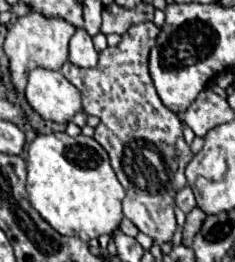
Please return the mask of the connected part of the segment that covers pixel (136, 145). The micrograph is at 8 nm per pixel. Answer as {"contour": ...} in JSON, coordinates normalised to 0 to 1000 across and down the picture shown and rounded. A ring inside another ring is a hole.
{"contour":[[[647,84],[579,92],[545,107],[502,176],[460,176],[426,198],[417,252],[340,260],[281,237],[255,275],[349,351],[357,427],[426,450],[426,473],[400,489],[400,534],[460,580],[477,641],[536,725],[528,824],[655,924],[698,931],[732,916],[749,878],[740,748],[791,710],[783,641],[817,580],[783,542],[757,435],[681,389],[647,328],[630,206],[672,130],[681,115]]]}

